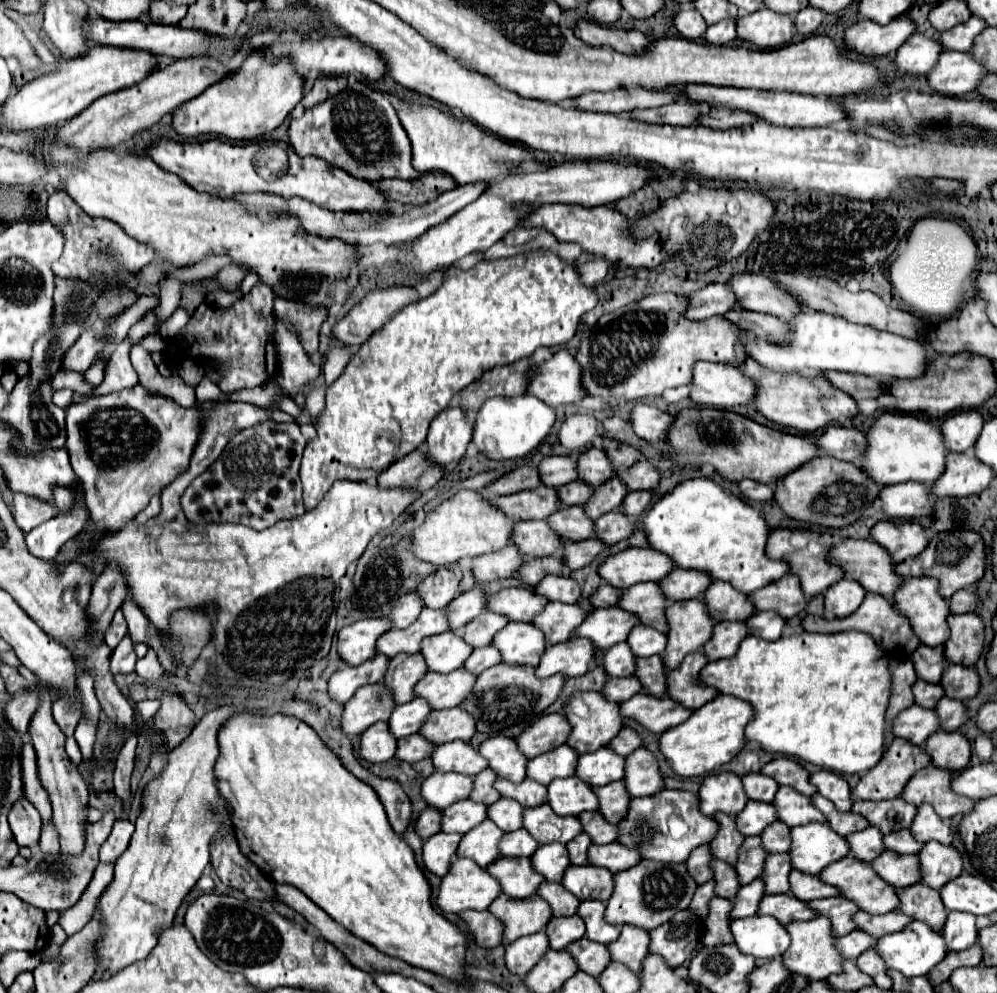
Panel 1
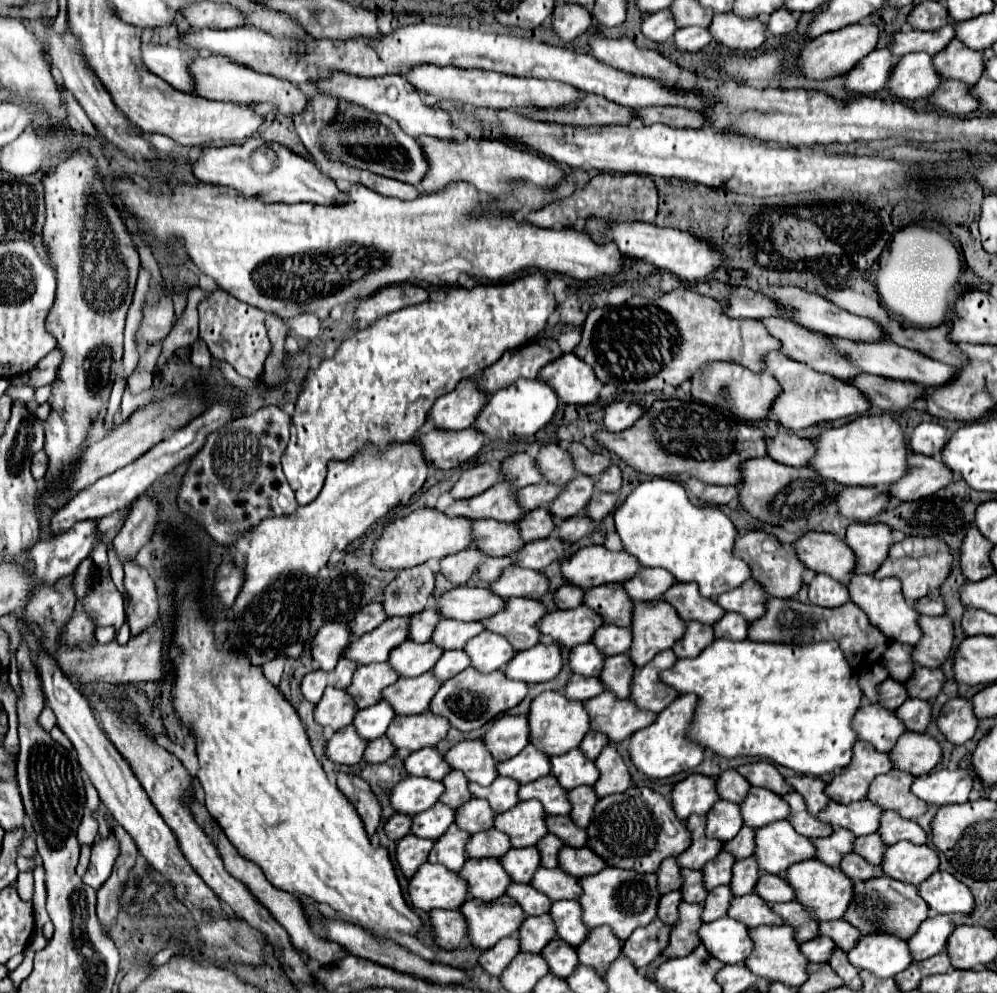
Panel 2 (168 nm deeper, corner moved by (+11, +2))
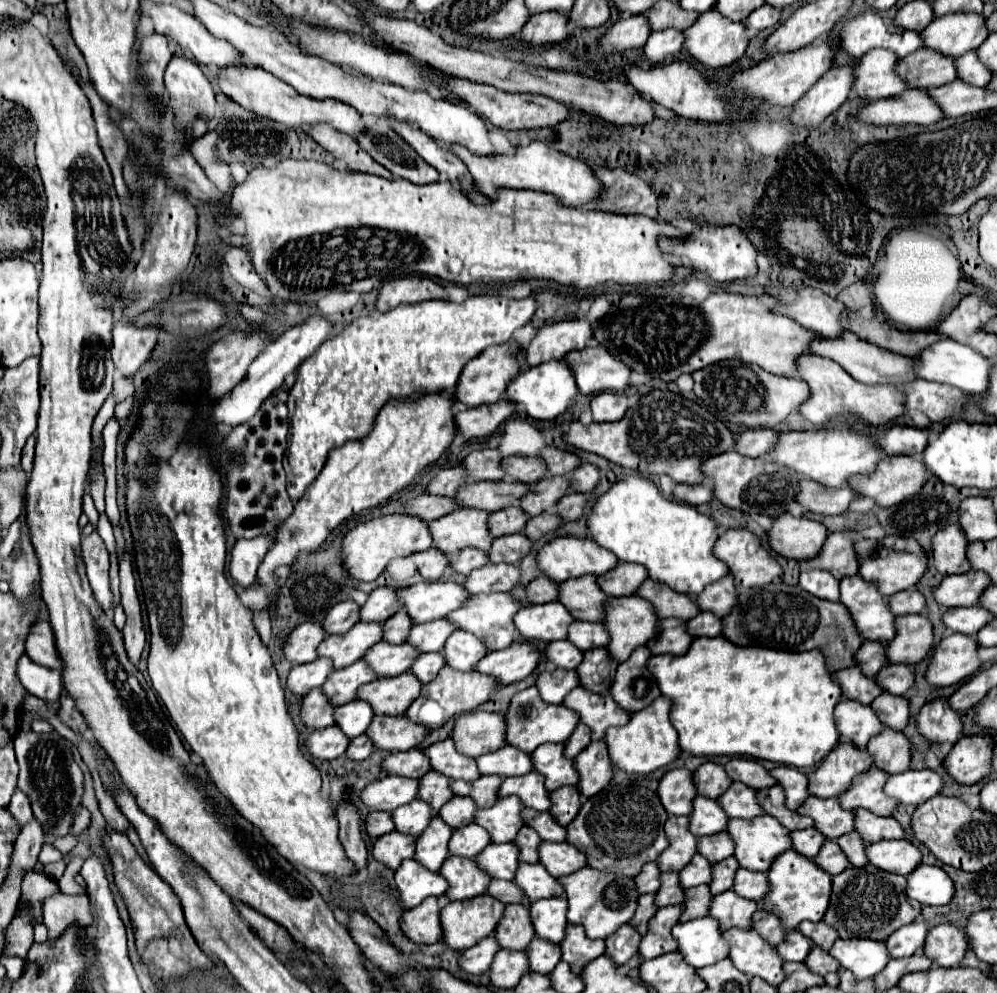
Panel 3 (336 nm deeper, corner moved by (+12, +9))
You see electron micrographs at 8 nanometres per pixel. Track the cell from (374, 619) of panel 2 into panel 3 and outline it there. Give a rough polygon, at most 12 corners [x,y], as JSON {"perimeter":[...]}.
{"perimeter":[[353,601],[333,605],[323,619],[327,635],[347,633],[359,621]]}

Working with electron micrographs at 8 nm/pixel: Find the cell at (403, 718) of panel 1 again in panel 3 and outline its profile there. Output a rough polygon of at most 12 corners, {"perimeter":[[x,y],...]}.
{"perimeter":[[365,701],[335,707],[335,725],[349,737],[365,733],[371,707]]}

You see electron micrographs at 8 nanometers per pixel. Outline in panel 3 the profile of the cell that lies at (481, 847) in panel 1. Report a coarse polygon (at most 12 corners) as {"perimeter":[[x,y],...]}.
{"perimeter":[[439,817],[417,837],[415,861],[439,871],[453,829]]}

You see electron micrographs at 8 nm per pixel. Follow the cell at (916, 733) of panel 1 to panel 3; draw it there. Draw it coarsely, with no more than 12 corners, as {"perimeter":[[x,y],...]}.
{"perimeter":[[841,699],[833,711],[839,741],[865,749],[883,729],[869,705]]}

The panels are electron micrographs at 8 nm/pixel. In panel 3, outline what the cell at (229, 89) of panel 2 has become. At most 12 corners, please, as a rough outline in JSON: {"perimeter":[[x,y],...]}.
{"perimeter":[[235,67],[219,87],[241,107],[287,127],[327,123],[357,139],[361,113],[303,97],[275,75]]}

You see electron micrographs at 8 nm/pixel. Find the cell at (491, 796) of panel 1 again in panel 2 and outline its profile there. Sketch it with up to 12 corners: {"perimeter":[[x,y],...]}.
{"perimeter":[[452,770],[442,782],[440,800],[460,808],[472,798],[464,772]]}

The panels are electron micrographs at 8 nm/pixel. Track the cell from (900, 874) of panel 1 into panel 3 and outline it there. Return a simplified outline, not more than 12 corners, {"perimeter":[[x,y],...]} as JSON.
{"perimeter":[[825,841],[813,861],[837,875],[847,859],[835,841]]}

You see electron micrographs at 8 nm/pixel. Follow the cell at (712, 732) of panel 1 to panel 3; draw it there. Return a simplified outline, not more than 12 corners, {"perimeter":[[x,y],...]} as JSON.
{"perimeter":[[659,697],[607,729],[611,765],[647,773],[679,757],[671,703]]}

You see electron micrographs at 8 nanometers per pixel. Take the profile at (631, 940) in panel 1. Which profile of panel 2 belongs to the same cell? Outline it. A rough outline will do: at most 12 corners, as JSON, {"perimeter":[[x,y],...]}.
{"perimeter":[[608,926],[592,928],[576,950],[604,976],[624,942]]}

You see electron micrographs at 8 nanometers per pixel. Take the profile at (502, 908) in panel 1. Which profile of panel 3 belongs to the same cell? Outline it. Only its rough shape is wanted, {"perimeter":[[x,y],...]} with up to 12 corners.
{"perimeter":[[486,893],[441,909],[445,945],[469,949],[495,931],[505,905]]}

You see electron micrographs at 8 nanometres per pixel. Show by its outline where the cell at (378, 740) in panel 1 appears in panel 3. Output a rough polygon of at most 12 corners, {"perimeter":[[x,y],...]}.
{"perimeter":[[331,725],[305,739],[309,755],[331,761],[345,753],[343,733]]}

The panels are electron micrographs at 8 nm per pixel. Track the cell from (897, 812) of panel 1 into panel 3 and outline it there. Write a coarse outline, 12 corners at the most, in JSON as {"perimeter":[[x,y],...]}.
{"perimeter":[[807,797],[797,813],[825,839],[853,831],[853,811],[837,797]]}

